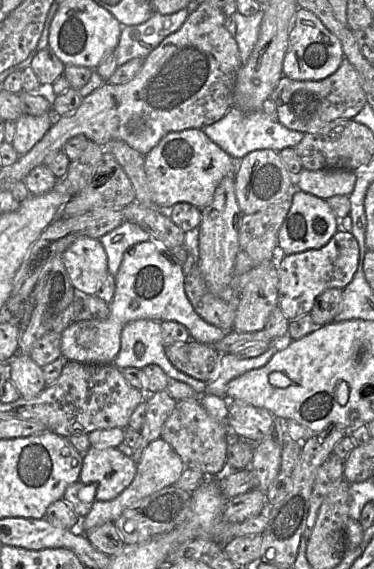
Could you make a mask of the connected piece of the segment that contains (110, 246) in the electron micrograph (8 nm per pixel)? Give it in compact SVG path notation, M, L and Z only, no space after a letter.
M125 221L100 239L107 255L108 271L116 276L125 252L132 246L151 240L151 235L135 223Z

